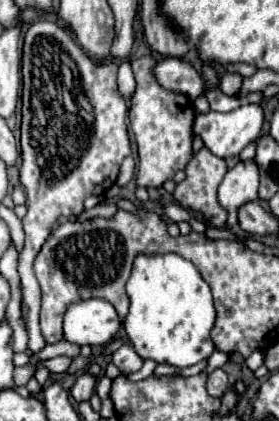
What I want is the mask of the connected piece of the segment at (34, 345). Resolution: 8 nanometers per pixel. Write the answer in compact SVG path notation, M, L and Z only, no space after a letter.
M36 21L28 27L24 35L24 57L22 57L22 167L20 167L20 181L26 187L26 207L28 213L22 219L26 241L24 249L20 251L18 273L22 279L22 297L28 307L28 333L30 343L28 349L38 353L46 347L42 331L40 331L40 287L32 271L32 263L42 249L44 241L48 239L52 225L58 217L78 217L84 211L84 199L90 195L104 195L118 177L120 163L124 157L130 155L130 137L126 127L128 107L126 101L120 97L116 89L116 71L114 63L94 63L80 45L64 31L60 25L52 21Z

